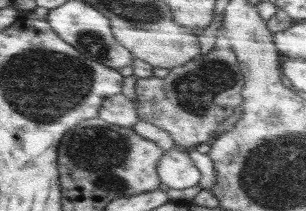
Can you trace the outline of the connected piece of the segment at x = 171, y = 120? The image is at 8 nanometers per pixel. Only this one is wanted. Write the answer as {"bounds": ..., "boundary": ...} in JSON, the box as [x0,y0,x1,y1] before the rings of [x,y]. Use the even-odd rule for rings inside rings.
{"bounds":[135,43,244,148],"boundary":[[[219,43],[209,53],[170,70],[165,78],[140,78],[135,84],[135,108],[138,120],[145,120],[169,133],[174,145],[185,148],[210,143],[219,124],[243,104],[241,96],[244,74],[237,55],[225,43]]]}

